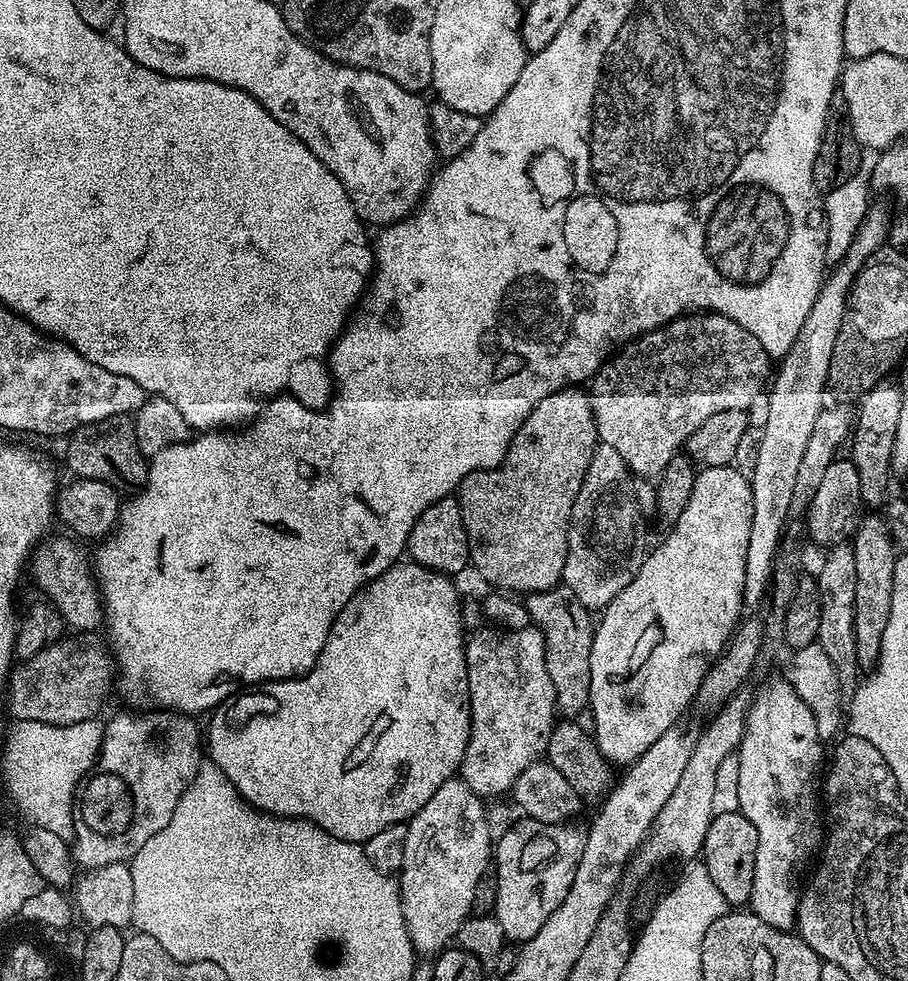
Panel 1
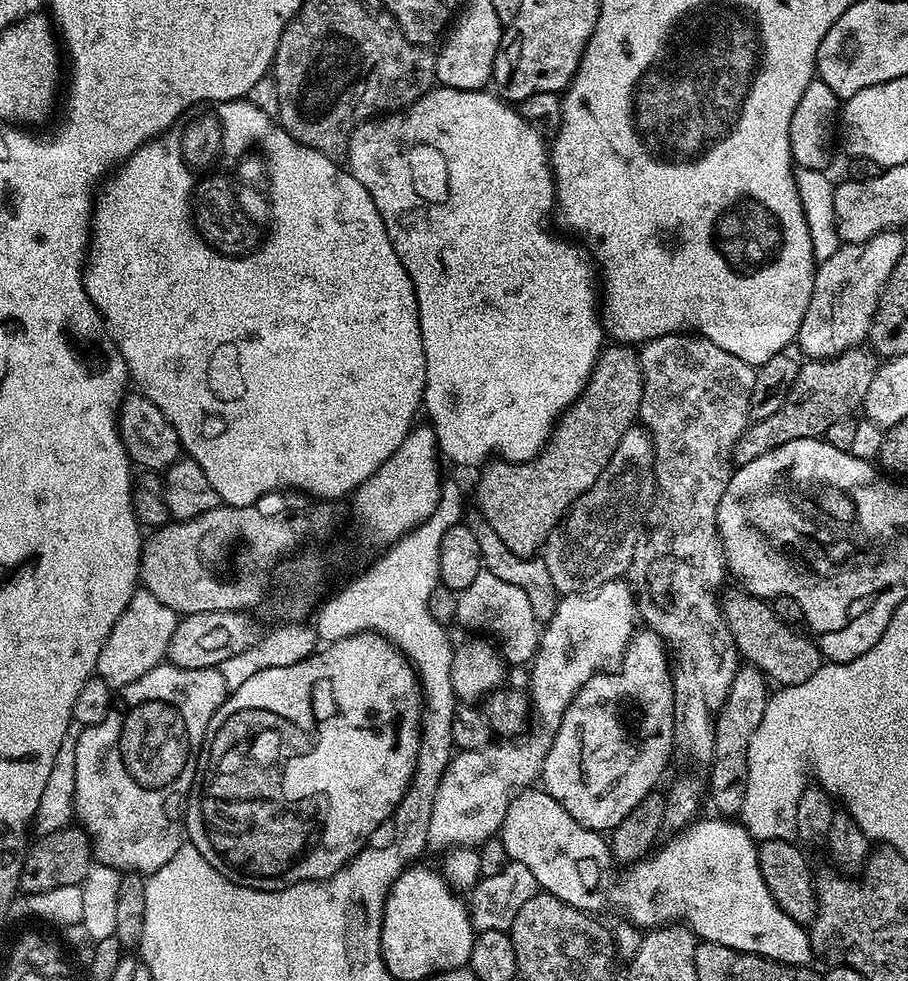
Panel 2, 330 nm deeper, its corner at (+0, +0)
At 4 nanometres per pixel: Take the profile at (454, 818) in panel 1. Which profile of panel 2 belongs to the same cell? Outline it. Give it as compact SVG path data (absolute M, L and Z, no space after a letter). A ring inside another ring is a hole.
M627 579L611 580L593 592L579 592L573 596L564 596L557 603L552 617L543 625L540 633L540 649L535 660L531 661L532 688L530 699L535 719L540 719L536 729L525 731L512 738L504 738L499 742L487 744L485 748L457 751L446 766L446 774L442 774L442 782L438 782L438 795L434 798L434 811L430 814L430 834L428 848L447 850L460 845L479 846L485 840L491 840L499 833L502 822L508 813L508 807L514 797L533 787L539 781L540 771L544 765L546 754L552 745L556 731L560 729L562 718L570 706L570 702L590 682L590 678L615 665L628 643L632 640L638 625L638 600L632 597L633 585L627 584Z

